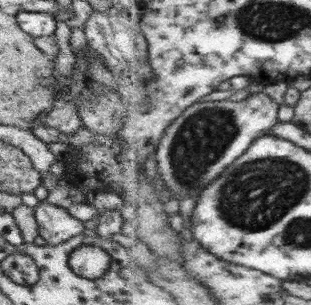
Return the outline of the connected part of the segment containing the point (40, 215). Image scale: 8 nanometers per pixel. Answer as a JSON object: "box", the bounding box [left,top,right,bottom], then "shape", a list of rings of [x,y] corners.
{"box":[34,201,85,245],"shape":[[[46,201],[39,202],[34,208],[34,216],[38,223],[39,235],[48,245],[59,245],[83,233],[85,229],[85,224],[72,217],[64,208],[50,205]]]}

